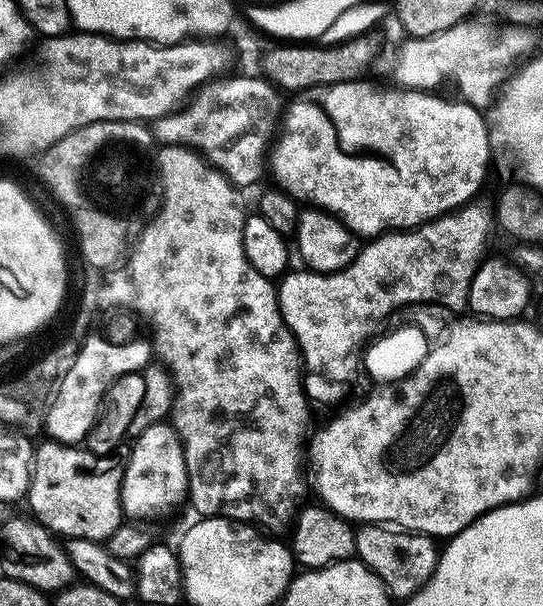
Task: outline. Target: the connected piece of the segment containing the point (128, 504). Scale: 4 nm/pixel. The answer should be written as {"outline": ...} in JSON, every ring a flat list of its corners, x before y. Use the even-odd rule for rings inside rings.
{"outline":[[162,421,143,429,141,435,136,436,133,452,129,455,129,463,124,464,125,476,121,482,121,510,124,518,129,521,145,521,141,519,161,519,168,511,173,511,182,502,186,502,189,494,189,478,181,439,177,430,168,422]]}

